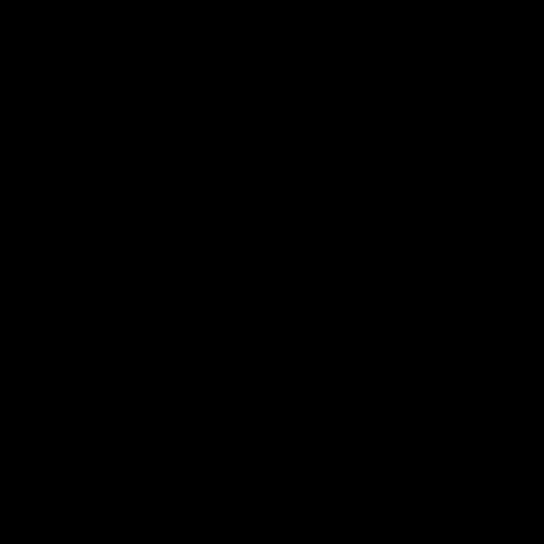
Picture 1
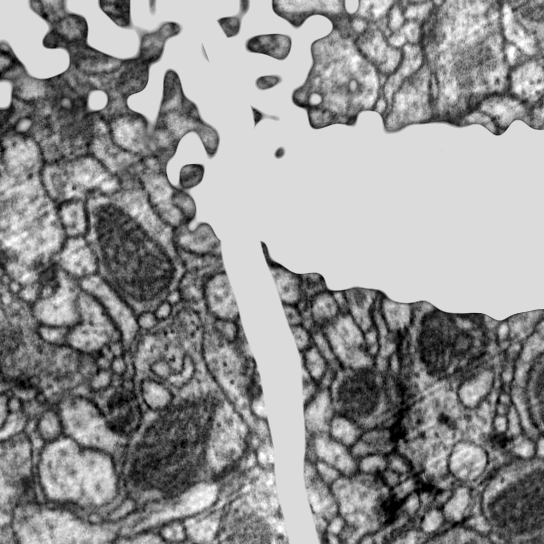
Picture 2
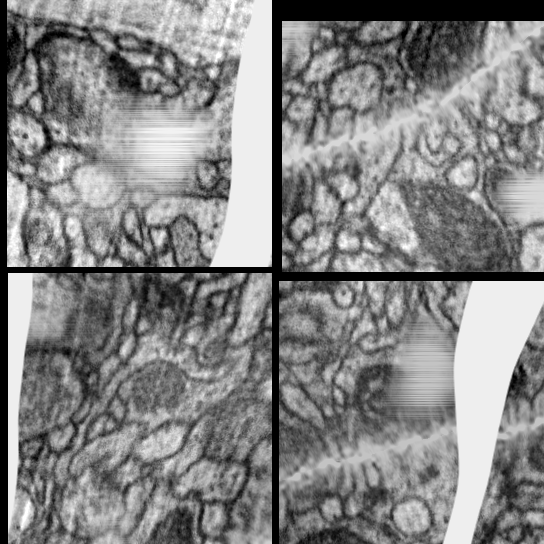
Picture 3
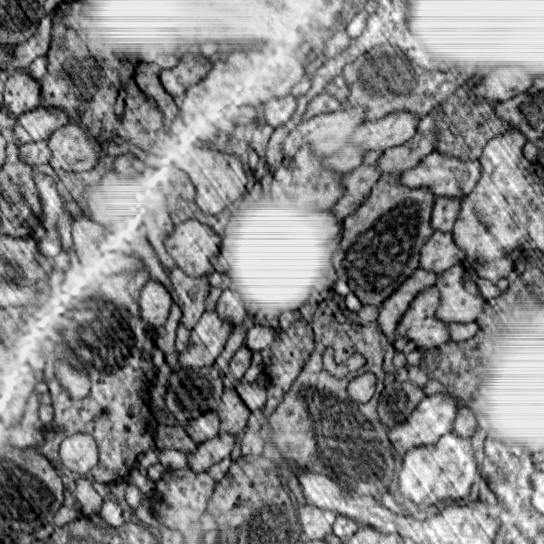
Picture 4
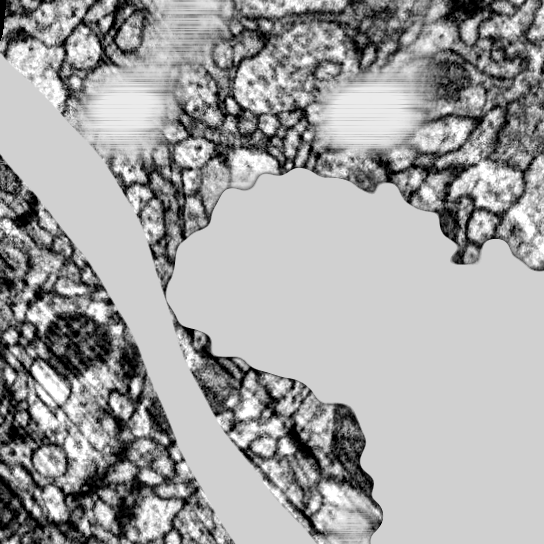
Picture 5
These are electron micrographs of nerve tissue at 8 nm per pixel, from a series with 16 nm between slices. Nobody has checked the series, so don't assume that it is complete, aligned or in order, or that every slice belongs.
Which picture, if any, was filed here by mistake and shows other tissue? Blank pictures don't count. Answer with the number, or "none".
none

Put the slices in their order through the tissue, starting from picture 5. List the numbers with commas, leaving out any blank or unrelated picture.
5, 3, 2, 4

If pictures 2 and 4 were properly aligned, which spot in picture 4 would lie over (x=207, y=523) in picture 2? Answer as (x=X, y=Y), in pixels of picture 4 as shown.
(x=312, y=516)

